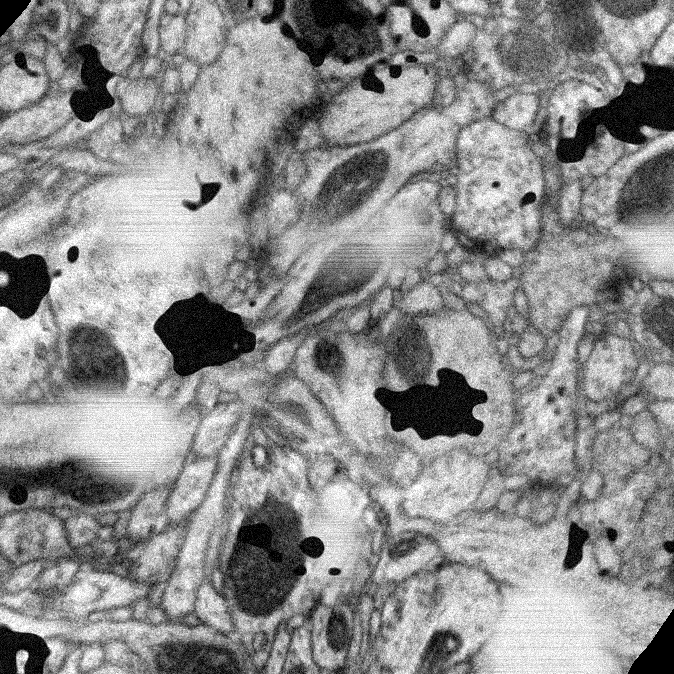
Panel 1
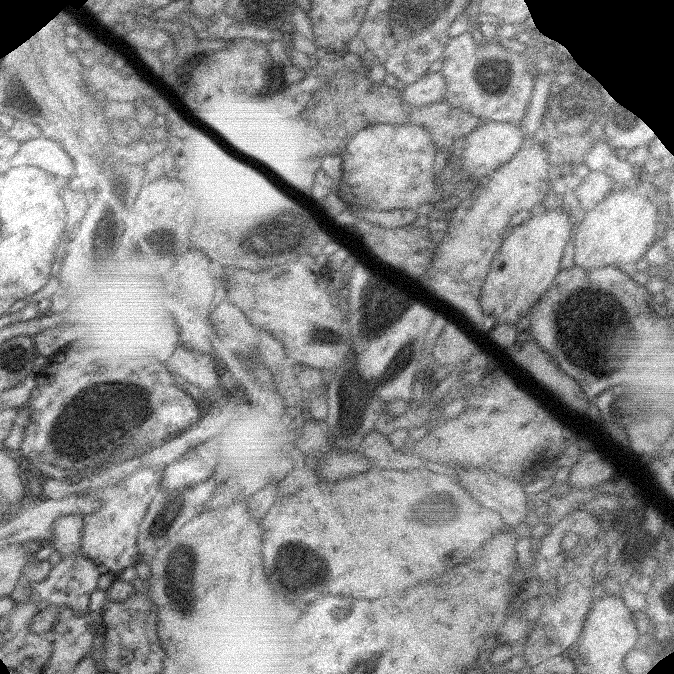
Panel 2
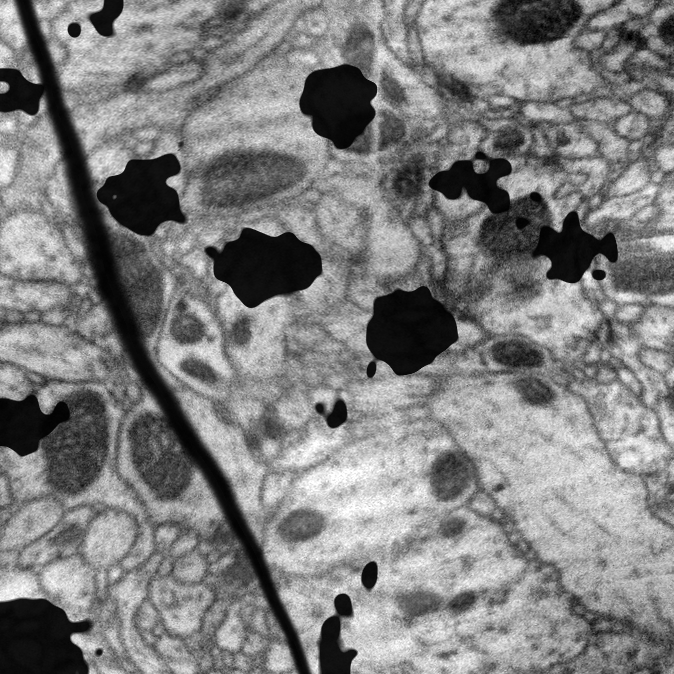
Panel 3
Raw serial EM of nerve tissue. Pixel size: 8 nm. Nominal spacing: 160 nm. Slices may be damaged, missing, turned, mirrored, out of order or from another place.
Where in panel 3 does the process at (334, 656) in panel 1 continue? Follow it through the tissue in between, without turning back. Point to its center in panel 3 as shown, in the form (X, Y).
(568, 141)

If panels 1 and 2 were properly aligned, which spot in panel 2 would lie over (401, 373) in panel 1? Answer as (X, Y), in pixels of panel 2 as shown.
(274, 256)

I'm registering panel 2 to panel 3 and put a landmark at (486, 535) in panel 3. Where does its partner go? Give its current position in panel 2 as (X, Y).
(306, 631)

